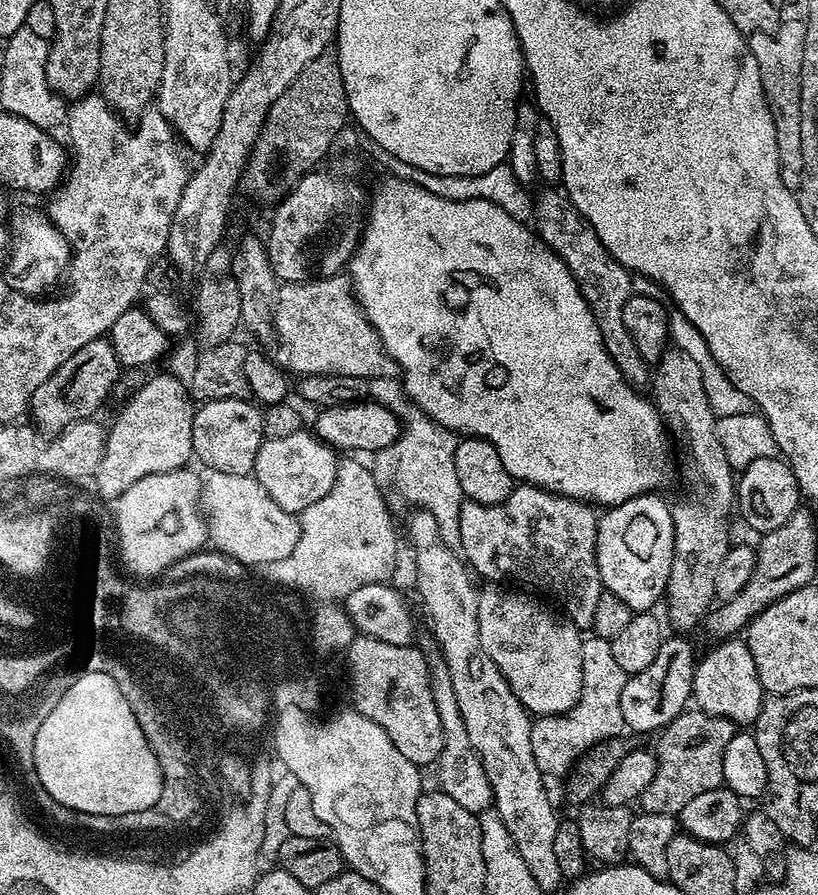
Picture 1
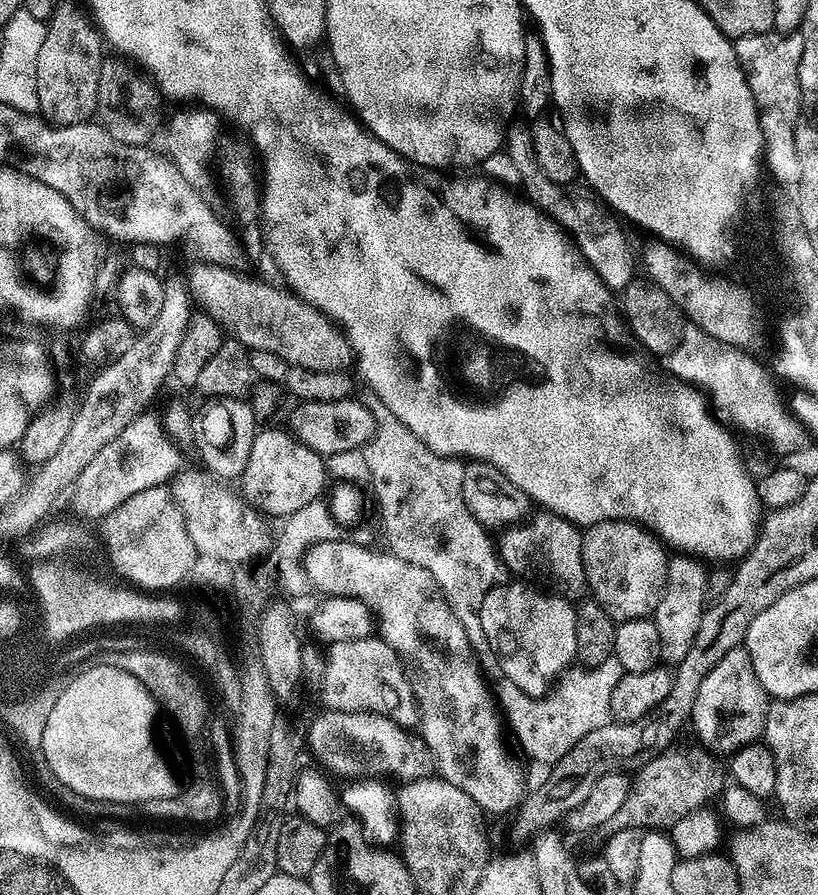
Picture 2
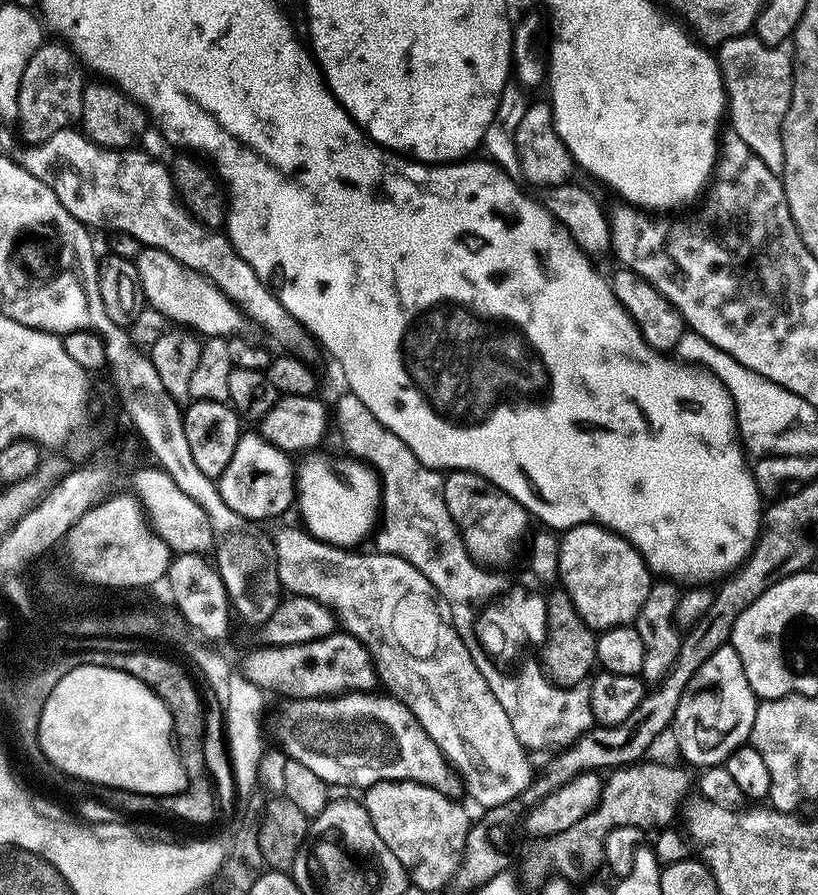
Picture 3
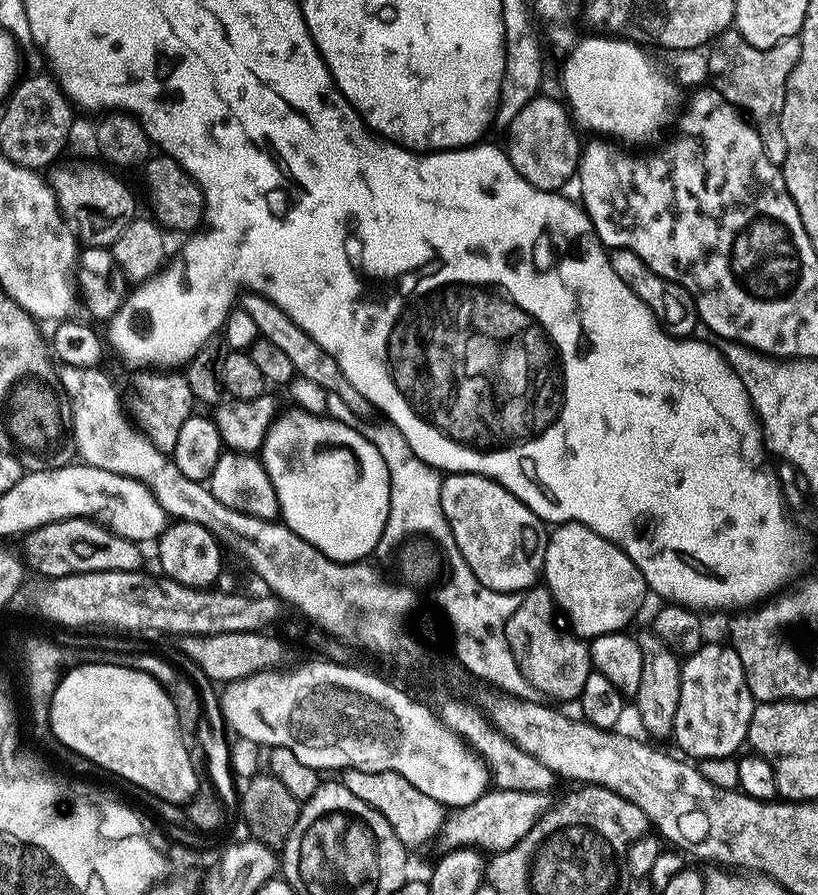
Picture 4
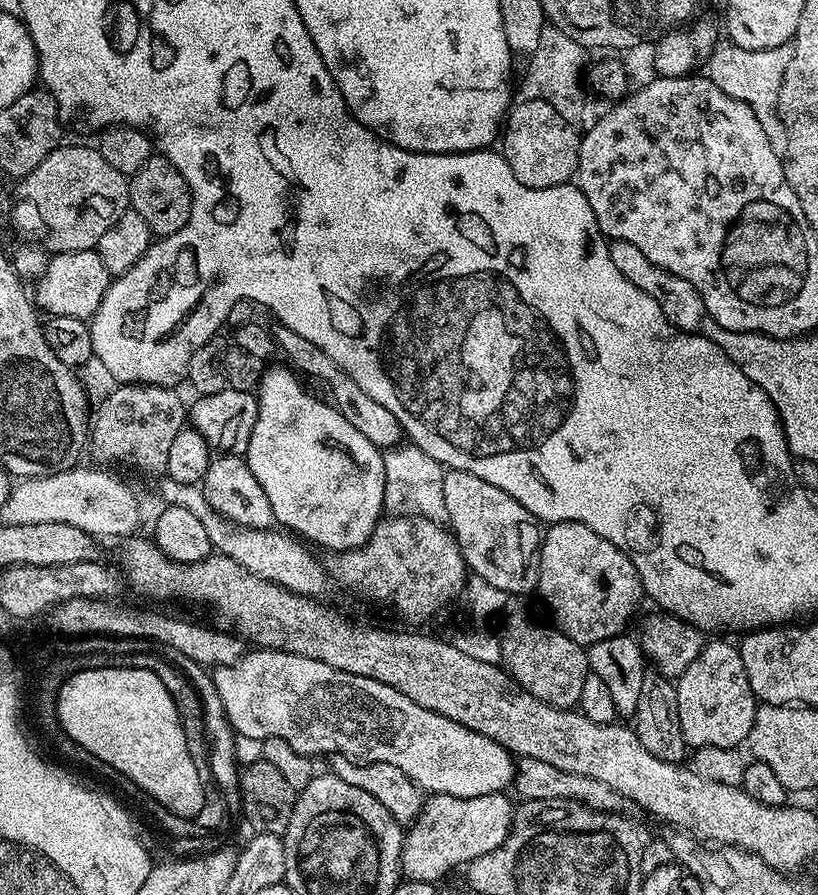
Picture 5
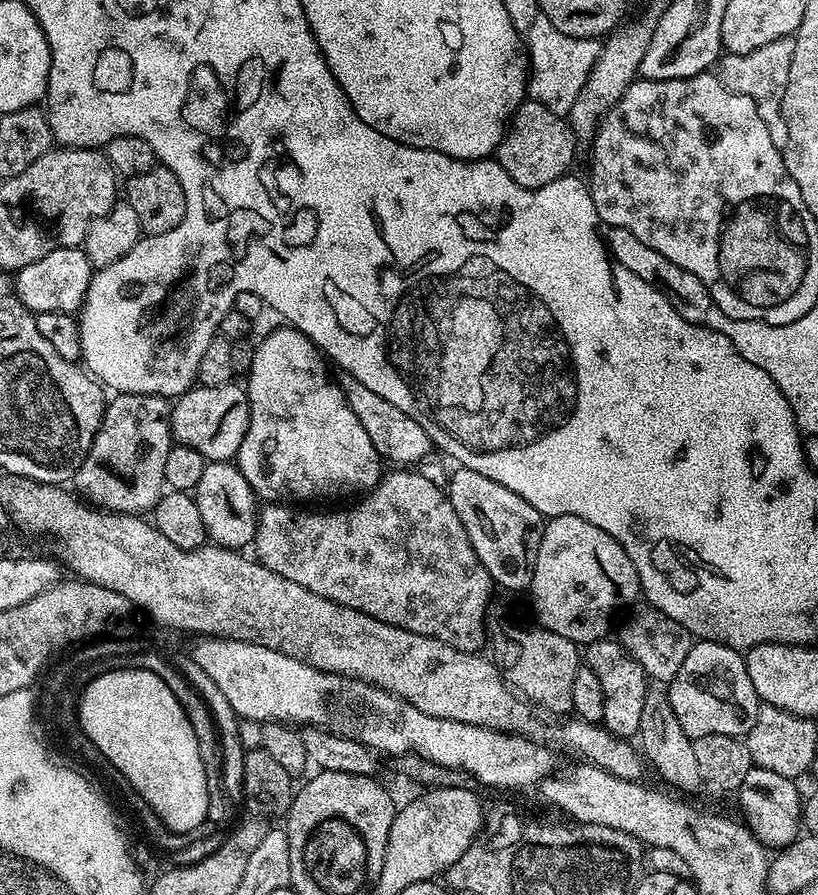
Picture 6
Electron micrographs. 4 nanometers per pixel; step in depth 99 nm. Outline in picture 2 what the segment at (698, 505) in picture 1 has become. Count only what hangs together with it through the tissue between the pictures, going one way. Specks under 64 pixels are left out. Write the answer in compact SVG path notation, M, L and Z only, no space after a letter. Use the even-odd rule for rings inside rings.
M676 554L673 557L673 560L671 557L665 563L664 579L650 613L650 619L656 628L659 659L679 662L686 654L686 650L690 650L690 642L698 630L698 622L704 613L706 607L704 591L710 588L710 572L695 556Z

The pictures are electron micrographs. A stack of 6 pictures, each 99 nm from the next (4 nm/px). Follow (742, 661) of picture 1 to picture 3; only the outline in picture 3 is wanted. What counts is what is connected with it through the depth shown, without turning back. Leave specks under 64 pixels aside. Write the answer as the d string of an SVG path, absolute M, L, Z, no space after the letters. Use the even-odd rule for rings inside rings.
M730 646L714 650L714 654L710 654L702 666L698 666L694 678L690 678L686 690L680 695L670 729L671 735L676 735L677 750L690 763L697 764L700 770L723 765L731 752L749 743L757 703L758 698L754 690L750 690L750 682L746 682L746 670L742 670L742 658L738 658L738 650Z

